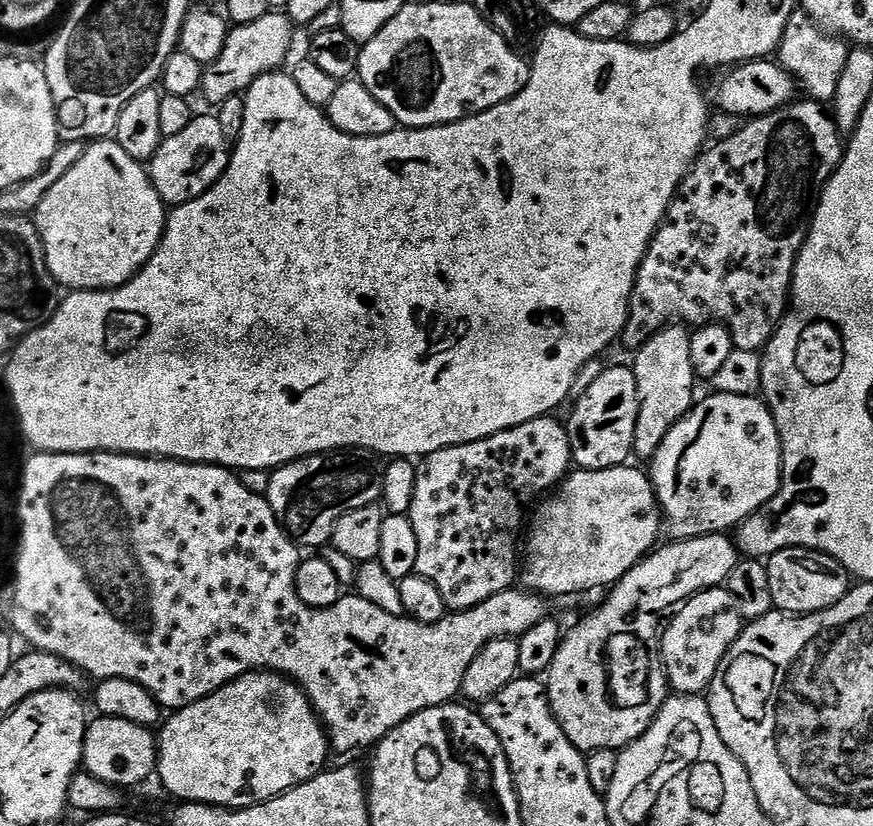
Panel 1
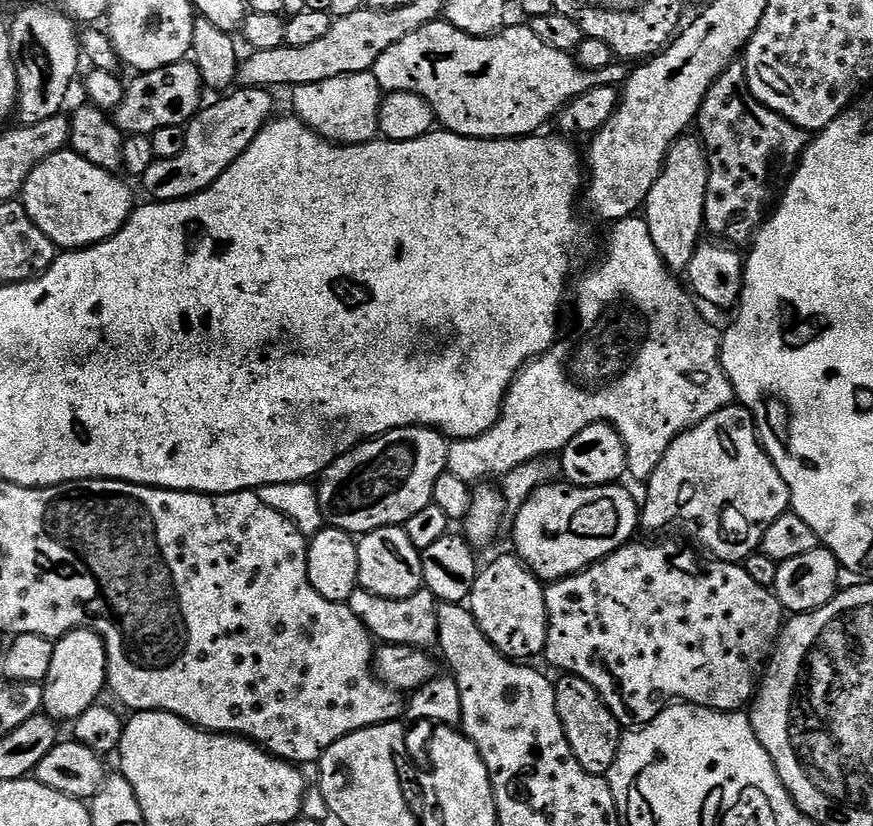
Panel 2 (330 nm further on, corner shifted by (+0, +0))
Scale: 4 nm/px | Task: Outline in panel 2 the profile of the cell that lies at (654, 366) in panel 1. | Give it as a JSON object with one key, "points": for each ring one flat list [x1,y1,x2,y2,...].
{"points":[[685,134,672,143,668,156,664,159,664,168,658,174,650,194,646,198,642,209,642,219,648,224,650,238,654,240,654,246,658,254,663,258,664,265,672,269,673,273,687,273,690,262,694,258,702,237,700,232,704,227,704,202,706,200,706,182,708,181,708,153,704,145,695,135]]}

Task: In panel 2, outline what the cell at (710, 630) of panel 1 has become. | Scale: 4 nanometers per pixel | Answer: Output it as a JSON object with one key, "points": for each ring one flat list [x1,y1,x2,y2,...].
{"points":[[629,542,617,552,611,552,606,559,591,564,584,571,568,576,565,580,553,580,545,587,548,633,542,660,545,660,550,667,557,668,557,673,577,676,590,682,590,686,598,690,602,702,606,702,606,706,624,730,635,730,649,724,651,720,658,718,658,714,669,704,677,702,697,704,699,708,713,708,716,712,741,711,755,697,766,665,772,658,777,640,780,639,780,629,785,623,786,613,781,608,779,600,769,589,758,586,754,578,750,578,750,574,746,574,746,570,740,564,716,562,709,572,704,572,703,566,695,564,692,560,686,561,685,564,680,560,672,560,671,550,663,548,660,544,636,543]]}

